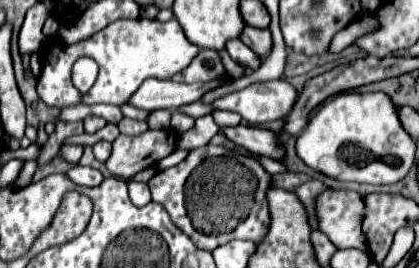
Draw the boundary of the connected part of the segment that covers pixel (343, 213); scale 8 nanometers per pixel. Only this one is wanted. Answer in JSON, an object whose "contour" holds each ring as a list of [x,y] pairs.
{"contour":[[[324,189],[316,195],[318,229],[336,245],[336,249],[368,251],[362,232],[364,195],[348,189]]]}

